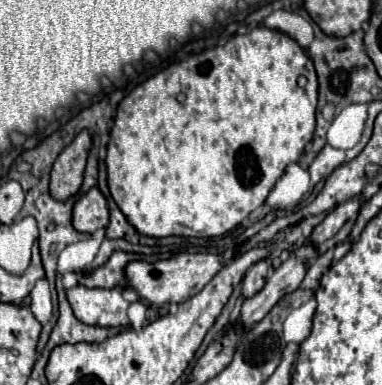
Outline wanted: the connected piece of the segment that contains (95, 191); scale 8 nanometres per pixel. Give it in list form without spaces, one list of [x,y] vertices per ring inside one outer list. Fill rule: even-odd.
[[[95,186],[87,194],[83,194],[73,208],[73,226],[79,232],[93,234],[99,228],[109,224],[109,206],[101,190]]]

